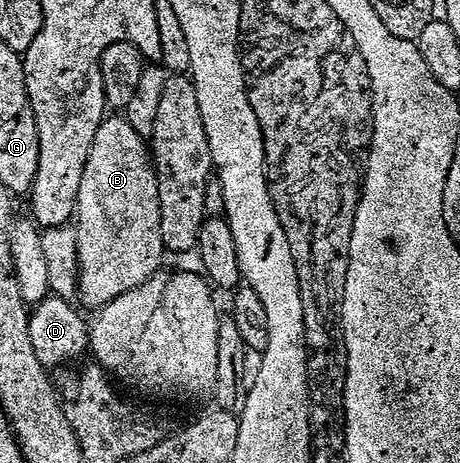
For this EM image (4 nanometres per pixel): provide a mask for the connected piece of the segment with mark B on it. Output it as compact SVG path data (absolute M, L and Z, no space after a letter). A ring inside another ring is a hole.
M106 116L101 119L99 124L99 132L95 132L95 140L91 140L91 152L87 152L87 164L83 164L83 180L79 180L79 192L77 196L77 208L75 211L75 229L77 232L77 288L76 293L79 298L82 298L87 305L93 306L92 308L100 308L106 306L111 300L115 300L115 296L123 296L123 292L127 292L131 288L135 288L139 283L145 282L153 274L158 273L162 269L160 262L160 254L166 250L163 240L161 239L161 233L159 232L159 184L157 183L157 177L155 176L155 168L153 167L153 160L151 157L150 147L147 145L146 139L139 136L139 132L135 132L135 128L131 128L131 124L127 124L127 120L124 116Z

